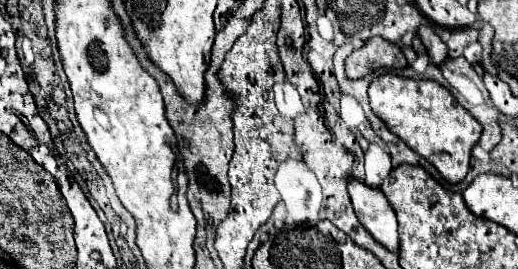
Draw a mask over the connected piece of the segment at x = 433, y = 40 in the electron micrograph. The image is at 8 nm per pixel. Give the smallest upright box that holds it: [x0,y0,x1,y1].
[416,25,448,65]

